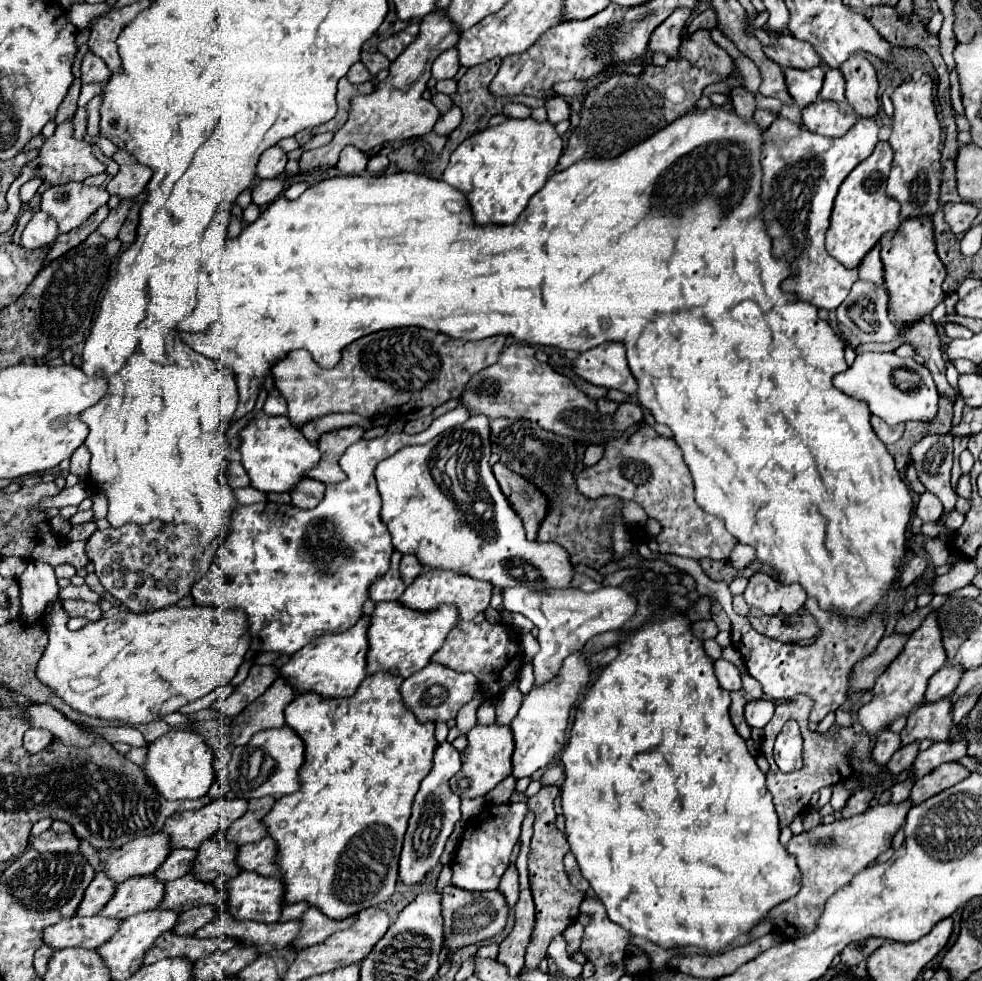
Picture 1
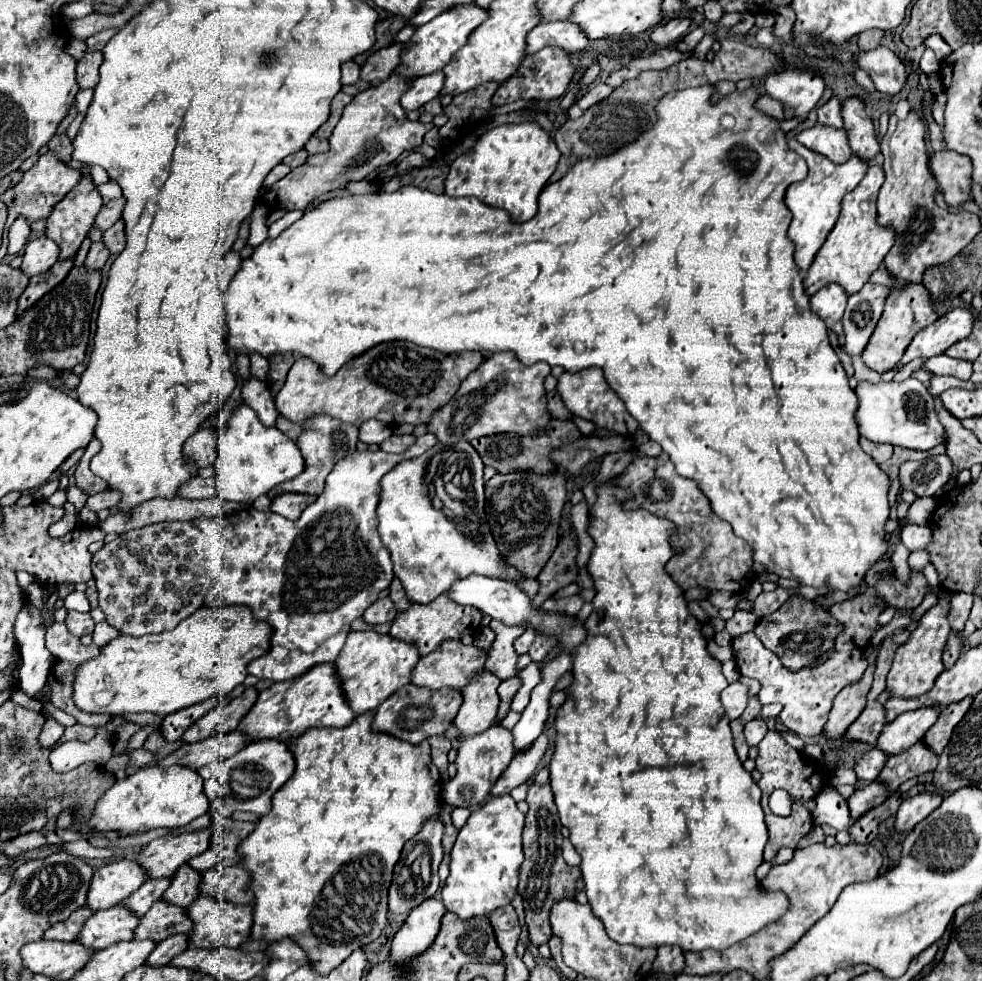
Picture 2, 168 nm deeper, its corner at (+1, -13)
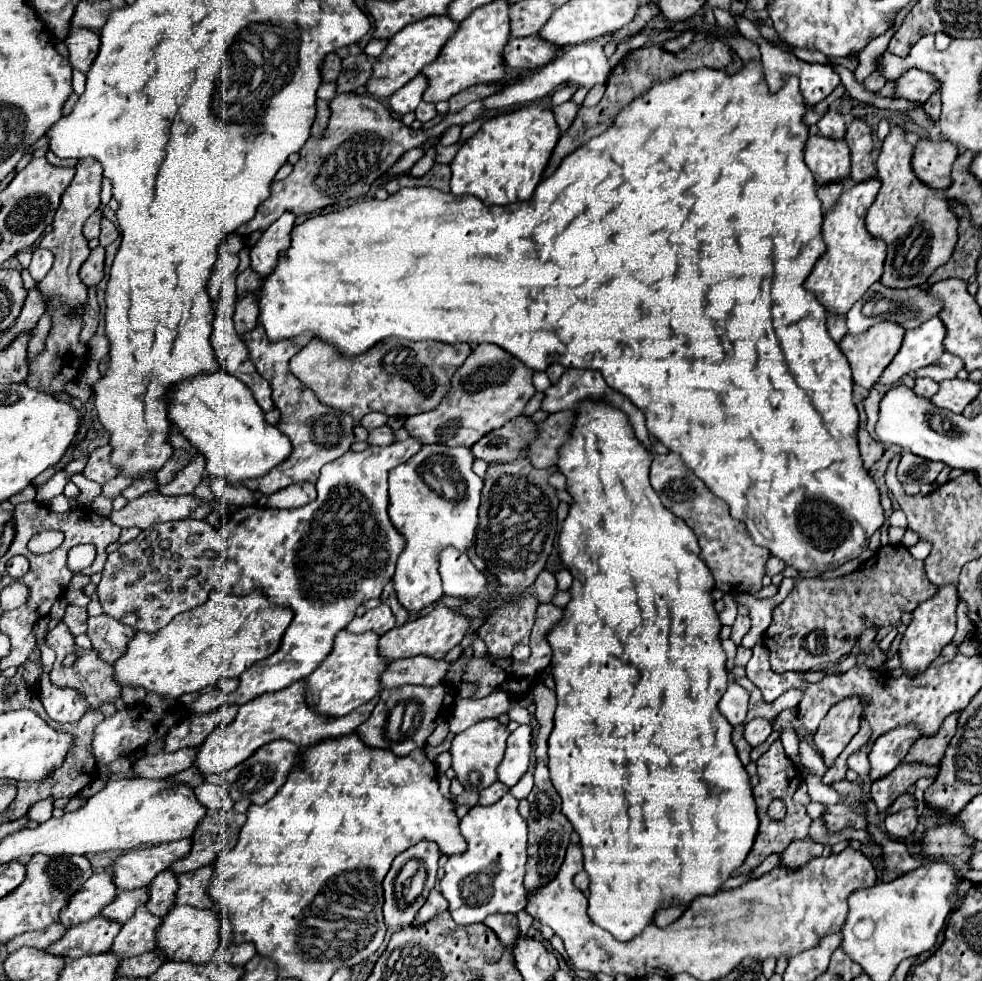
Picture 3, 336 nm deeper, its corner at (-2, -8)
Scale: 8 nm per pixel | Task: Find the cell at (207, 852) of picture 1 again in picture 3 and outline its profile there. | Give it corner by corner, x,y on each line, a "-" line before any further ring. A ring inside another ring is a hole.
169,870
161,872
149,884
149,900
145,904
147,910
151,914
163,918
169,912
169,908
173,906
175,892
177,892
177,876

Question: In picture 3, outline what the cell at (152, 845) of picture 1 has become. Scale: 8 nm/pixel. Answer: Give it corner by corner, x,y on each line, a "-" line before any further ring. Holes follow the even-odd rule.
109,872
93,874
81,888
71,896
67,908
59,912
59,922
67,928
83,924
95,916
117,896
117,888
113,888
113,880

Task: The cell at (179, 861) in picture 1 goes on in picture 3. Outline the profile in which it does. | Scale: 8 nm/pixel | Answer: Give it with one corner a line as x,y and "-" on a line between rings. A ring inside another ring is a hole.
139,888
139,890
131,890
131,892
119,892
119,896
107,904
107,908
101,910
101,916
107,918
107,920
115,920
119,924
125,924
133,912
145,904
147,900
147,888

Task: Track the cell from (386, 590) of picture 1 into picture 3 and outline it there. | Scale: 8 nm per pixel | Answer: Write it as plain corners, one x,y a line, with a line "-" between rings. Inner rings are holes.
379,604
377,608
367,610
363,616
353,618
349,622
349,632
361,634
361,632
369,632
371,630
371,632
383,636
393,626
395,626
395,616
391,614
391,608
387,604

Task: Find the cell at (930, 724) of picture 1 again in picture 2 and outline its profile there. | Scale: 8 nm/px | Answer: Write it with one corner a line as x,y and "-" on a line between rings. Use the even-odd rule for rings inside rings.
922,741
914,743
910,749
888,757
882,773
878,775
880,781
890,785
892,791
896,791
904,781
918,777
926,771
934,771
938,765
938,755
930,751
930,747

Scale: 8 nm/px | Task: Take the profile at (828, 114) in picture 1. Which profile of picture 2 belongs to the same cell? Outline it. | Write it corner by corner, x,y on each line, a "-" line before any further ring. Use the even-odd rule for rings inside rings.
814,125
814,127
798,133
796,139
804,147
826,155
834,163
844,163
852,157
846,129
830,129
828,125

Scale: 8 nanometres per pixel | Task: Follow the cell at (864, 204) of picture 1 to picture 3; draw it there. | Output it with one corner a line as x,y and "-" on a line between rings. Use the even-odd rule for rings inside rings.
877,178
859,182
859,184
851,184
845,192
841,192
837,204
825,214
823,238
825,238
827,252
819,258
813,272
805,280
805,288
817,296
817,300
825,306
827,314
845,316
845,312
849,312
849,308
883,274
883,262
885,262
885,254
887,254
885,242
875,240
865,228
865,214
867,214
869,206
873,204
877,192
879,192

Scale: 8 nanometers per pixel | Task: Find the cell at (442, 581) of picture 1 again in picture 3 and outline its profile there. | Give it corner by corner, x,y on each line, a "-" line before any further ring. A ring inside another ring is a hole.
437,606
427,616
411,620
401,628
393,628
387,634
383,634
379,638
379,656
383,656
385,660
399,660
399,658
411,658
423,654
441,660
453,646
457,646
463,640
467,628
469,628
469,620
465,616
455,614
445,606

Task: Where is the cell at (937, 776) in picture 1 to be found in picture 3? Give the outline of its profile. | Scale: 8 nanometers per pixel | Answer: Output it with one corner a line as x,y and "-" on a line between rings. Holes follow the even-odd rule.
907,808
907,810
895,812
895,814
887,814
887,818
885,818
885,832
893,840
905,840
905,838
909,838
915,828
917,828
915,808

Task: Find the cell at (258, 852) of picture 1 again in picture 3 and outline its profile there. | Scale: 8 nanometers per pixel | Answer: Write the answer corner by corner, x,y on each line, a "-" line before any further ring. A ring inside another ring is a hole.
205,866
193,872
185,872
177,876
179,888
175,894
175,904
189,904
195,908
213,908
213,900
207,898
207,888
211,884
213,866

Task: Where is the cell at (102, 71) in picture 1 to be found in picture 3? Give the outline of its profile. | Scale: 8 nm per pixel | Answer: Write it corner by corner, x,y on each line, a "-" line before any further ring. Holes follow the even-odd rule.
71,26
69,34
65,38
65,44
69,48
71,66
85,72
93,64
97,52
99,52
99,34
93,30
87,30
87,28

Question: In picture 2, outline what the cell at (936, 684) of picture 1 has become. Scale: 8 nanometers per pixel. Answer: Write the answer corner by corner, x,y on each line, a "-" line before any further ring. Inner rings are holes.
932,705
932,707
922,707
922,709
902,713
898,719
894,719
892,723
884,727
876,747
886,751
888,755
906,751
908,747
912,747
918,739
926,735
926,731
938,719
940,711
942,709
934,709

